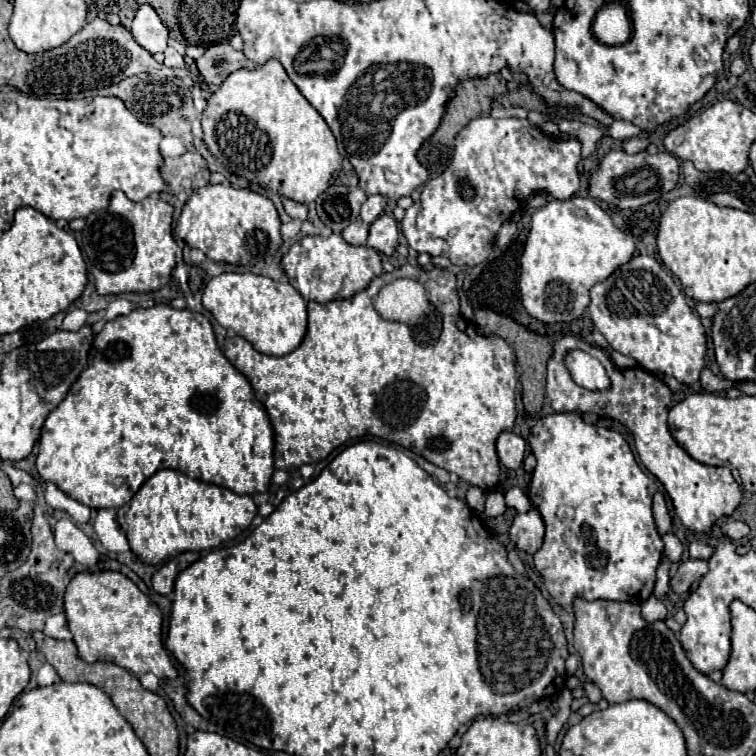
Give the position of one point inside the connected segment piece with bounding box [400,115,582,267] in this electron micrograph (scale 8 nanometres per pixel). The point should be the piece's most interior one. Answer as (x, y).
(501, 159)

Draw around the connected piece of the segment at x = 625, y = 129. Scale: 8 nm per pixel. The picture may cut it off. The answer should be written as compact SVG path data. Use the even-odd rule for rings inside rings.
M614 121L614 123L606 129L606 133L608 133L610 137L614 137L614 139L624 141L624 139L630 139L630 137L638 137L642 131L640 131L636 125L628 123L628 121Z

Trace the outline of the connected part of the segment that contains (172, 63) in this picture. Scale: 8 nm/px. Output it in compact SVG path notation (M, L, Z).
M168 47L164 52L164 65L173 68L187 67L184 58L174 48Z

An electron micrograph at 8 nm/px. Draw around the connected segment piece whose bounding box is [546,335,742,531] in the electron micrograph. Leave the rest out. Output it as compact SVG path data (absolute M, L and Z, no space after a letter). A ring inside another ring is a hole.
M564 335L554 343L554 355L548 360L546 373L546 396L552 403L556 413L594 413L600 419L620 421L634 435L634 447L638 459L645 469L660 479L666 487L676 515L690 531L710 531L710 527L724 515L732 515L732 511L740 505L742 489L734 481L728 467L712 467L692 459L686 449L672 437L668 429L668 411L672 409L674 393L652 373L634 367L634 369L618 369L608 351L596 345L586 343L580 337ZM568 349L586 349L592 353L608 371L612 387L608 393L594 393L582 387L576 387L568 369L564 367L564 353Z

